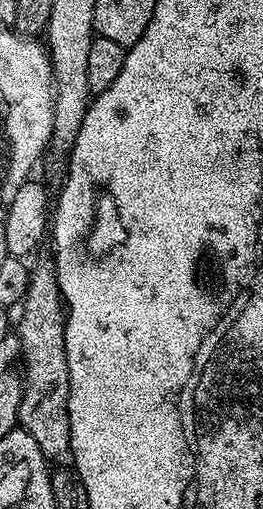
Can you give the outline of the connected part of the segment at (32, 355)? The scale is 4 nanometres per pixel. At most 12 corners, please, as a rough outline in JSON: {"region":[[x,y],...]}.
{"region":[[51,260],[20,313],[18,425],[56,463],[70,453],[66,306]]}

